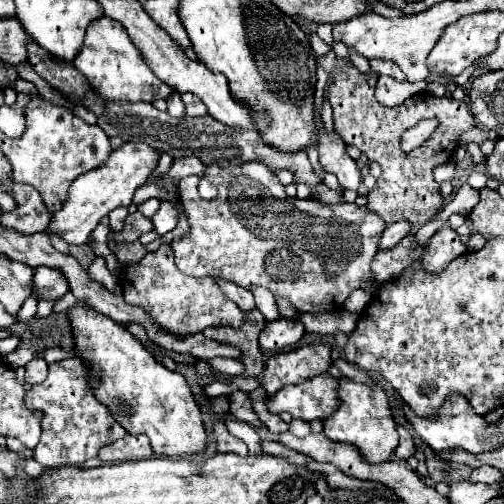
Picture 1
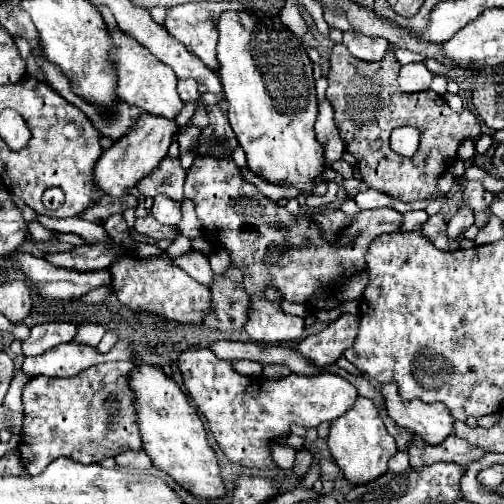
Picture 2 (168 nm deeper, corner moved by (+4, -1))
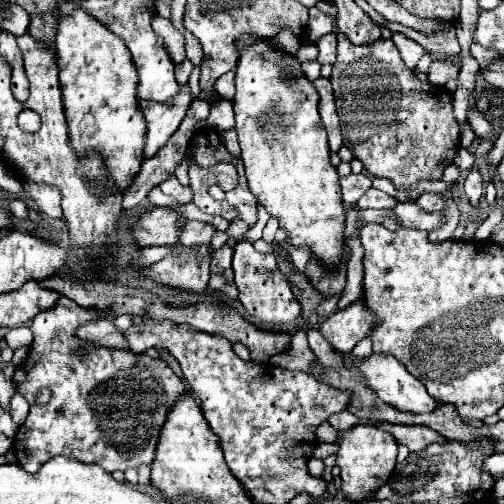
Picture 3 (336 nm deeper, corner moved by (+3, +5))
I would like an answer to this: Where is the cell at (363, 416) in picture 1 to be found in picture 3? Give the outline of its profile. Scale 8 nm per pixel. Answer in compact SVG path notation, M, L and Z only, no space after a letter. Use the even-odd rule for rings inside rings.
M356 424L348 428L342 438L338 440L338 454L336 454L336 464L340 466L340 478L342 478L342 492L346 494L348 500L364 500L370 496L370 492L378 490L382 486L394 466L396 466L396 454L398 454L398 444L382 428L376 428L374 424Z

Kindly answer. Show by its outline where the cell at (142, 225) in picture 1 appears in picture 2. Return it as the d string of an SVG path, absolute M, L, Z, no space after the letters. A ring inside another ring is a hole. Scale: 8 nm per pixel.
M147 214L145 218L139 218L137 228L139 228L139 234L145 234L145 236L149 236L153 240L169 240L169 242L173 242L181 234L177 226L165 226L165 224L157 222L151 214Z

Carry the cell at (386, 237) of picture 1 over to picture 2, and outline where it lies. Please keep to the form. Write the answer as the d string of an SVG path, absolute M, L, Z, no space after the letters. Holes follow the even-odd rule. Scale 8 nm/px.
M417 210L417 212L405 212L403 214L403 222L401 222L401 230L419 230L425 222L427 222L427 212Z

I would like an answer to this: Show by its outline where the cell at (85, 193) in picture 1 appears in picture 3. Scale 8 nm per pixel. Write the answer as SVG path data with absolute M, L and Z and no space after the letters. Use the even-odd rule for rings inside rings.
M188 86L180 88L178 96L170 98L168 102L150 102L140 100L140 110L146 118L146 144L142 152L142 160L152 158L178 130L180 122L186 116L186 110L192 102Z

